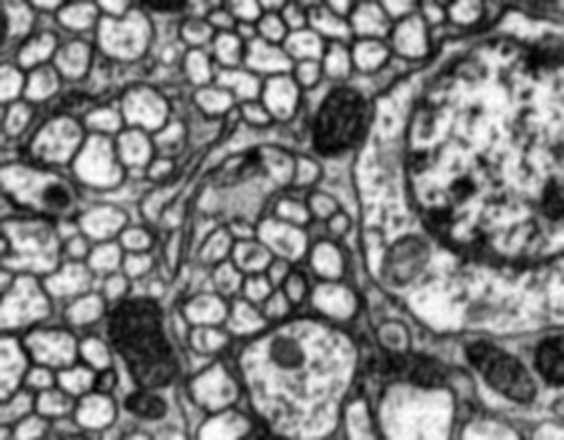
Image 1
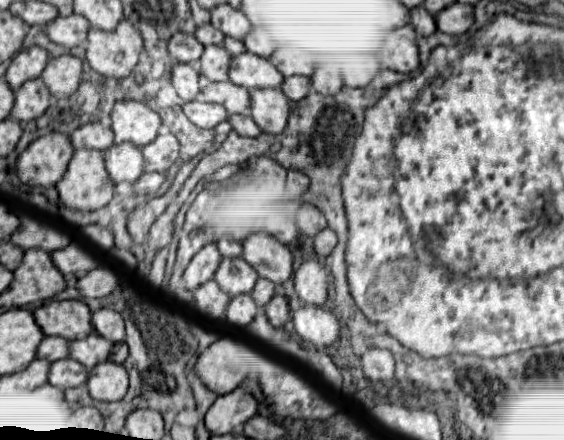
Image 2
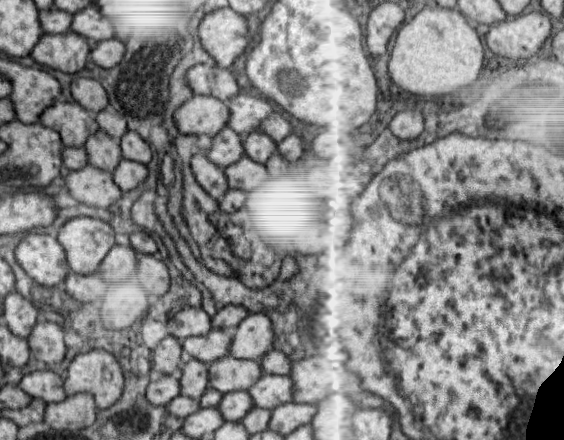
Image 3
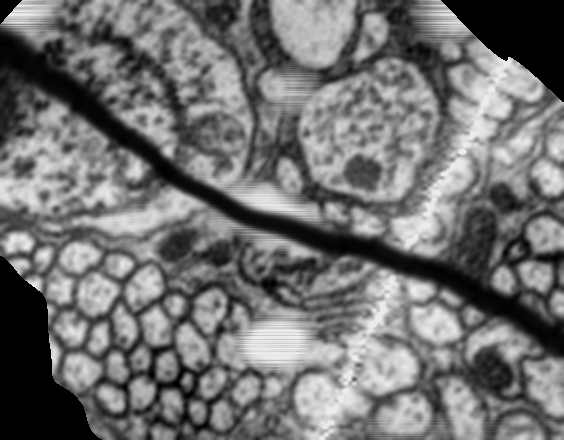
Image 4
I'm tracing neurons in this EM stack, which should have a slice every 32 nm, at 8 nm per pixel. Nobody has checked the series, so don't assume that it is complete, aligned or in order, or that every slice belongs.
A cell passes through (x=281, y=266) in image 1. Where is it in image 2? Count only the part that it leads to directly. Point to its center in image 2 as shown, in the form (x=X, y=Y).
(x=262, y=294)

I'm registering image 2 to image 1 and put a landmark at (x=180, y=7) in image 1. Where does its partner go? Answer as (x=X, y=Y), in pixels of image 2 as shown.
(x=171, y=24)

